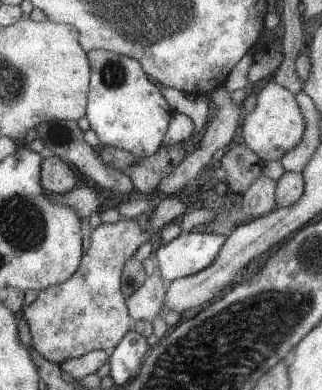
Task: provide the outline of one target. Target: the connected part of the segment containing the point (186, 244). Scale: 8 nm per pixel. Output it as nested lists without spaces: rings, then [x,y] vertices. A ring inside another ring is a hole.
[[[182,231],[178,238],[155,250],[157,273],[171,284],[178,278],[204,271],[219,257],[224,238],[221,234]]]

